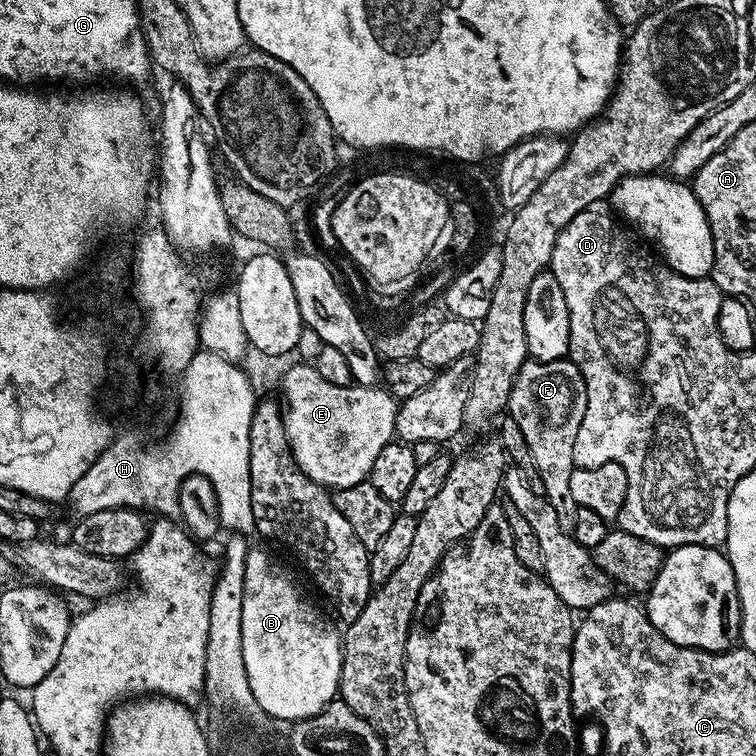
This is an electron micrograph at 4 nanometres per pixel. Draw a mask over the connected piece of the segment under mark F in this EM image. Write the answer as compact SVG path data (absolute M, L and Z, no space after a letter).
M568 358L525 360L522 370L518 370L516 375L507 406L510 419L518 422L518 430L522 430L522 438L526 438L528 443L528 459L531 467L536 467L535 479L538 484L540 479L542 494L550 506L554 506L554 514L562 530L569 534L575 533L578 519L574 494L570 494L570 474L575 468L573 447L586 406L583 376L578 366Z

